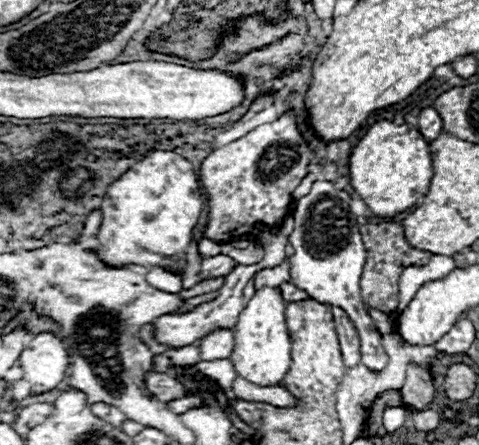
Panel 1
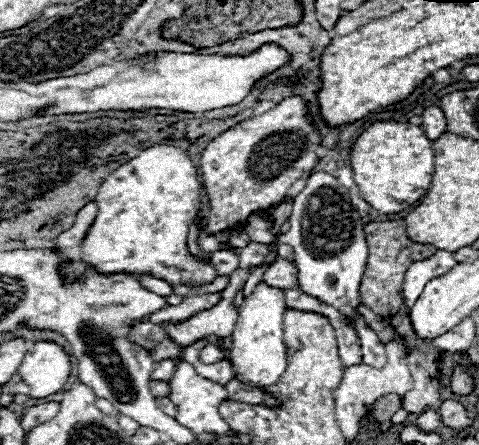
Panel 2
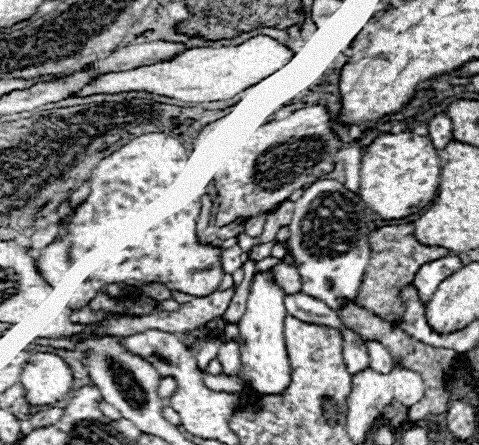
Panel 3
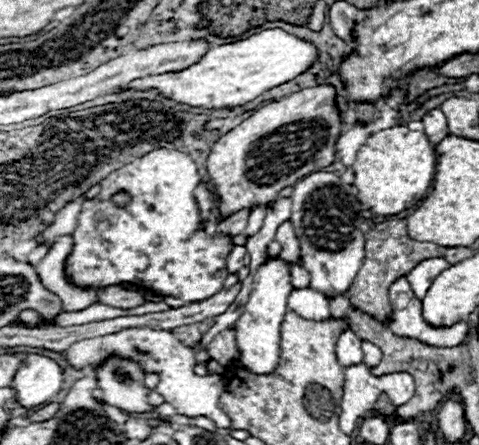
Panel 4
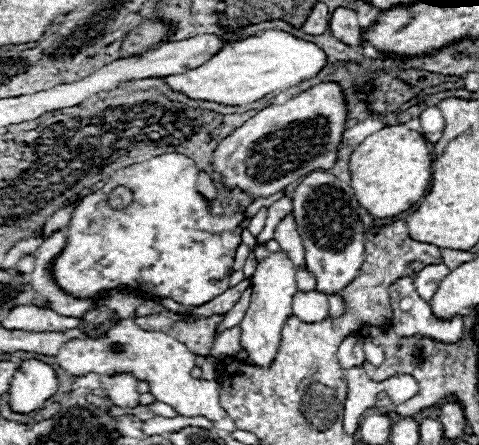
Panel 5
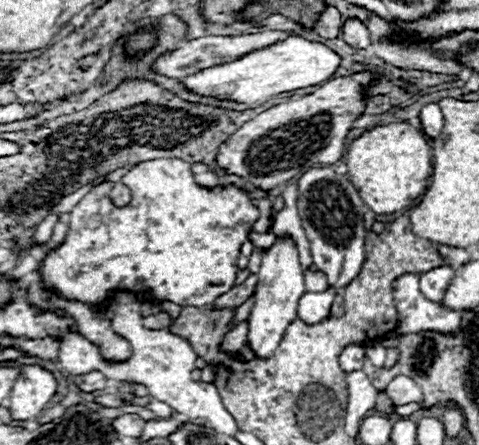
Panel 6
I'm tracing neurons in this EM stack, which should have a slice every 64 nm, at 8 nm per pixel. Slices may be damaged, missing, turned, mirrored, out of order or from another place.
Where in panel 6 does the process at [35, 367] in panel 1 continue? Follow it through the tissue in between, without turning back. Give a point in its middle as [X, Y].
[35, 388]

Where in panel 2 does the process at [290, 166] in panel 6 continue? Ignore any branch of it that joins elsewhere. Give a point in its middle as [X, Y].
[249, 169]

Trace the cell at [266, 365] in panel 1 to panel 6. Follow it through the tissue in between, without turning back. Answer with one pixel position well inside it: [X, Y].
[281, 282]

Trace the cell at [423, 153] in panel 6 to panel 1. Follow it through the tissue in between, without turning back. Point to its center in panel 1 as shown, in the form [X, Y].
[391, 169]

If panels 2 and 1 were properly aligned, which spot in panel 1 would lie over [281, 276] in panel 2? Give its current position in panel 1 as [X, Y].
[283, 273]

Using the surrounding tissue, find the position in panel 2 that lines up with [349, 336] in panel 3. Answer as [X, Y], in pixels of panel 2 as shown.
[345, 331]

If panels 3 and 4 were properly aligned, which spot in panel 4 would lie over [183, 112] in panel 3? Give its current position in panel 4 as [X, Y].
[191, 123]

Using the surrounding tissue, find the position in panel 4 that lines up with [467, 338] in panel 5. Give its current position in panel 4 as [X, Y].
[465, 338]

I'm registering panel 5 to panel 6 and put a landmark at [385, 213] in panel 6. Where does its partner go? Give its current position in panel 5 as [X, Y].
[383, 218]

